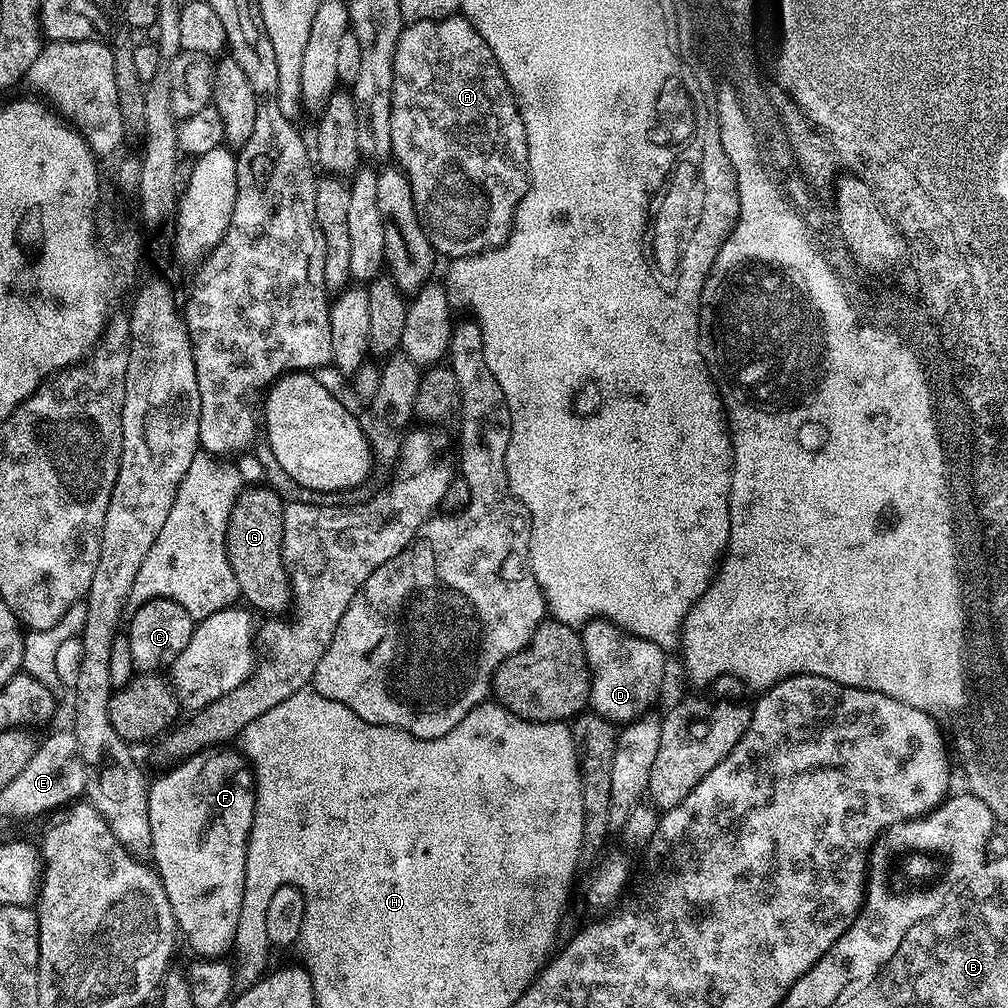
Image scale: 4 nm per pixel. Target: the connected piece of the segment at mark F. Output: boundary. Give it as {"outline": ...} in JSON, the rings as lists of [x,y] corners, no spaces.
{"outline":[[[209,750],[200,752],[196,756],[190,756],[186,760],[179,761],[165,776],[153,779],[148,785],[148,813],[150,814],[150,838],[152,839],[151,861],[162,886],[166,890],[166,898],[170,898],[170,910],[174,910],[176,927],[179,935],[188,939],[190,947],[196,951],[197,957],[214,960],[227,957],[227,952],[236,944],[236,931],[238,930],[238,914],[242,914],[242,894],[246,886],[246,850],[248,849],[248,835],[250,826],[254,822],[254,806],[256,805],[256,785],[252,769],[247,760],[239,751],[224,752],[228,750]]]}

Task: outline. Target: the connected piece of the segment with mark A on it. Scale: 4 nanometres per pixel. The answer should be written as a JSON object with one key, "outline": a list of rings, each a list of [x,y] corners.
{"outline":[[[453,14],[444,17],[443,20],[418,20],[402,28],[393,54],[393,70],[392,109],[390,110],[391,159],[408,179],[410,194],[414,198],[414,210],[418,214],[418,222],[422,226],[426,238],[432,243],[433,252],[441,257],[459,258],[475,256],[477,252],[487,252],[489,248],[502,246],[508,241],[508,233],[512,230],[512,219],[516,213],[516,207],[520,205],[524,191],[528,188],[528,147],[520,111],[516,108],[516,102],[508,90],[508,83],[505,82],[495,58],[492,57],[492,51],[463,15]]]}

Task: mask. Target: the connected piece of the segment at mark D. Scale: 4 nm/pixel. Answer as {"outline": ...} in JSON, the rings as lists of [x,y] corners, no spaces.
{"outline":[[[592,620],[583,625],[580,640],[584,644],[584,653],[588,663],[588,672],[592,676],[592,689],[588,695],[591,711],[596,715],[612,721],[617,726],[627,726],[633,721],[641,719],[656,704],[660,691],[664,688],[664,656],[665,649],[659,648],[654,642],[646,638],[632,636],[623,632],[618,626],[608,620]]]}

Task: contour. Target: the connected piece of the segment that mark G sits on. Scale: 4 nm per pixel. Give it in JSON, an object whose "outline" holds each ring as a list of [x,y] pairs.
{"outline":[[[248,486],[236,497],[228,519],[226,547],[230,570],[234,570],[234,578],[238,578],[241,597],[248,599],[247,603],[257,613],[281,613],[278,611],[287,609],[292,599],[292,587],[288,585],[288,572],[282,558],[284,506],[285,502],[269,486]]]}

